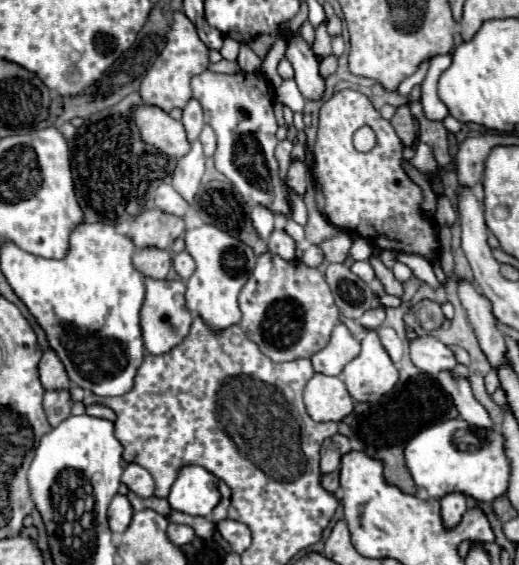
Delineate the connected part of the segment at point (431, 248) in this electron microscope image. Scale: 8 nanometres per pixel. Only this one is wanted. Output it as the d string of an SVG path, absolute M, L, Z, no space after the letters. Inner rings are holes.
M340 91L336 93L330 101L326 101L320 109L320 125L318 125L318 141L314 147L314 175L320 181L324 195L326 195L326 205L324 205L324 215L334 223L336 227L360 235L368 239L374 247L386 249L386 251L398 251L398 253L418 253L426 259L432 259L436 249L440 247L434 223L422 213L420 203L422 203L422 191L416 183L410 181L410 177L402 169L402 141L398 139L394 127L390 121L386 121L368 101L366 95L358 91ZM362 125L370 125L376 133L376 147L368 153L360 153L352 145L352 135L356 129Z

